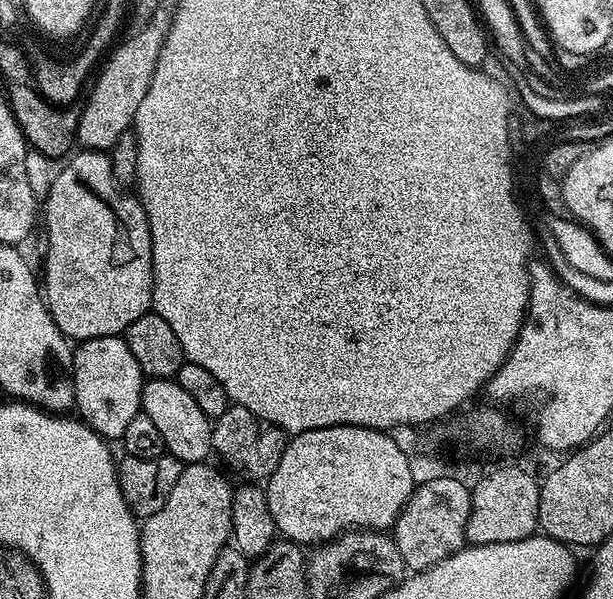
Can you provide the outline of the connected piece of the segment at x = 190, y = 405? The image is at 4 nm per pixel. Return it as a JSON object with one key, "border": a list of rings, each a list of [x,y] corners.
{"border":[[[146,378],[141,384],[141,411],[159,428],[166,452],[182,464],[204,463],[210,458],[213,451],[211,421],[176,381]]]}

